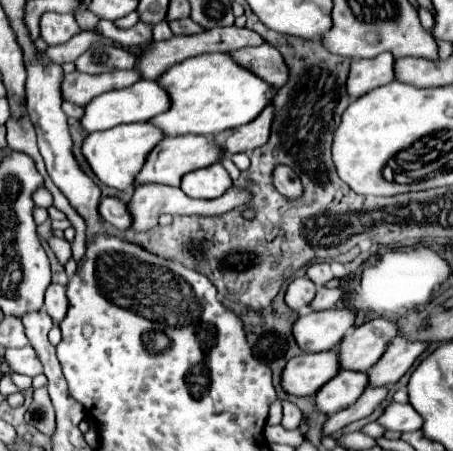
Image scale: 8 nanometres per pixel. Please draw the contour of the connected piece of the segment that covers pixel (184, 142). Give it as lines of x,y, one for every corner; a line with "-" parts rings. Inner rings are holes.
183,135
183,137
167,137
163,141
159,141
151,151
149,157
145,159
143,169
139,171
139,175
135,177
135,187
139,185
147,185
147,183
159,183
159,185
171,185
171,187
179,187
179,181
185,173
207,167
215,161
219,161
221,157
221,149
209,141
203,135

